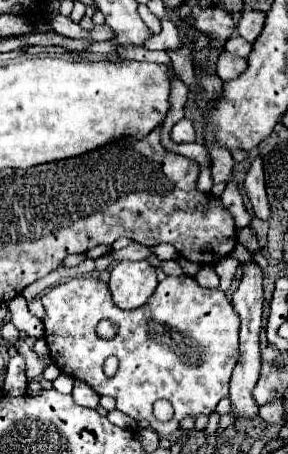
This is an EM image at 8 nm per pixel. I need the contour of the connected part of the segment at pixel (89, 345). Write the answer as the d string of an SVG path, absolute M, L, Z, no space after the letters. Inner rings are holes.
M186 274L166 276L142 308L120 310L112 304L106 282L96 278L74 278L48 290L40 300L46 308L46 342L50 346L50 358L56 362L56 366L64 374L84 380L98 394L108 394L116 398L116 408L120 412L134 420L146 420L158 432L158 436L168 436L178 430L180 420L184 420L186 416L210 416L216 404L228 396L228 382L240 354L240 318L220 288L202 288ZM102 318L118 326L116 338L102 340L96 336L96 324ZM108 356L118 358L118 372L112 378L106 378L102 370L102 364ZM160 398L168 400L174 406L174 418L170 422L160 422L152 414L152 404Z

